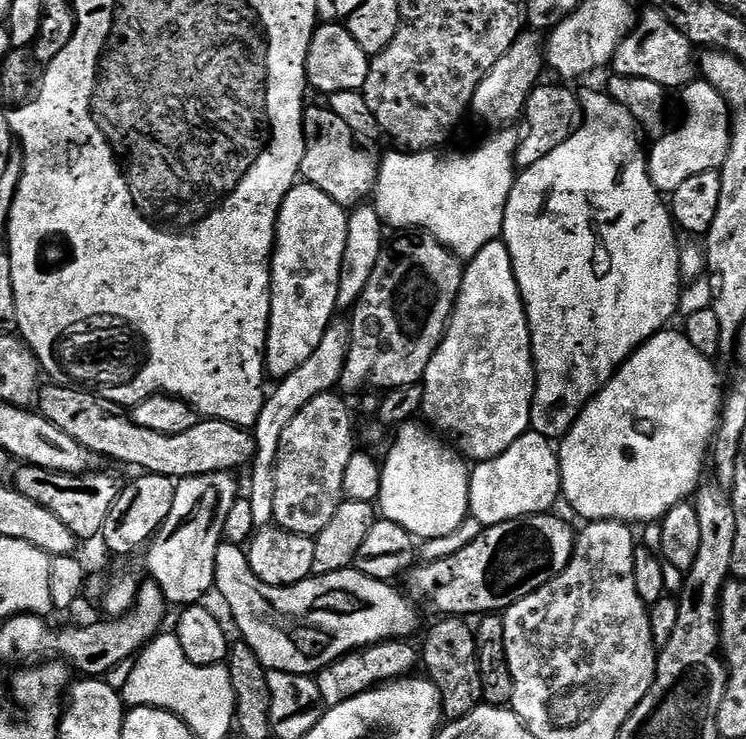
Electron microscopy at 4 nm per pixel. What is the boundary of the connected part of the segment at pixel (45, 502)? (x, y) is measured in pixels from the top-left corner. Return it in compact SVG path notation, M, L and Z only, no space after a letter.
M24 466L19 469L14 480L14 487L26 494L26 498L33 499L40 506L46 506L50 514L55 514L81 541L88 540L91 536L99 537L104 531L106 514L110 514L110 506L114 506L116 495L120 493L121 485L116 484L112 476L107 476L107 471L86 472L82 476L66 474L65 472L51 472L45 468Z

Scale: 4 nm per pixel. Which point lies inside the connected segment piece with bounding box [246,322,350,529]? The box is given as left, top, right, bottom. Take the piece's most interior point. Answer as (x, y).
(321, 372)

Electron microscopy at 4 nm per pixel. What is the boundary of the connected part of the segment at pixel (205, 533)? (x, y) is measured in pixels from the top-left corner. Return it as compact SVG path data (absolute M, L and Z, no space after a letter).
M215 472L205 476L187 476L179 481L174 494L174 507L166 522L156 531L147 545L150 579L162 590L165 601L172 604L192 604L184 612L184 624L174 628L174 635L194 666L224 664L229 656L225 631L209 611L200 608L200 599L215 582L215 554L224 540L224 523L230 506L241 495L237 477L231 472Z

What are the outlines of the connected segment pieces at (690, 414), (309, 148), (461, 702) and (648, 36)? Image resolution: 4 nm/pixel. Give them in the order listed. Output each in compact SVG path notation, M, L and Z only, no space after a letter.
M672 331L658 332L648 339L642 347L636 349L632 357L615 372L610 380L604 384L604 387L593 396L592 401L581 410L576 421L570 426L570 430L559 441L560 490L563 499L565 501L568 499L569 506L581 516L581 521L623 520L629 526L645 526L659 522L674 506L685 503L699 487L700 464L706 460L709 445L713 443L720 423L720 413L726 399L726 392L725 389L720 389L720 376L716 373L715 366L712 365L713 361L709 357L703 356L698 350L694 350L694 346L690 346L690 342L684 337L683 331Z
M326 106L305 107L303 114L304 154L300 162L301 179L318 186L330 194L339 205L352 208L365 201L373 193L376 184L377 161L360 147L356 146L353 133Z
M440 618L437 624L428 632L422 648L422 668L425 668L427 679L431 680L440 692L440 706L443 715L449 721L460 720L480 707L482 694L482 678L478 674L478 658L476 657L476 634L473 625L464 618Z
M645 7L643 11L639 13L638 23L612 56L611 71L618 76L650 78L650 82L658 82L665 90L685 88L698 76L697 49L657 8Z

